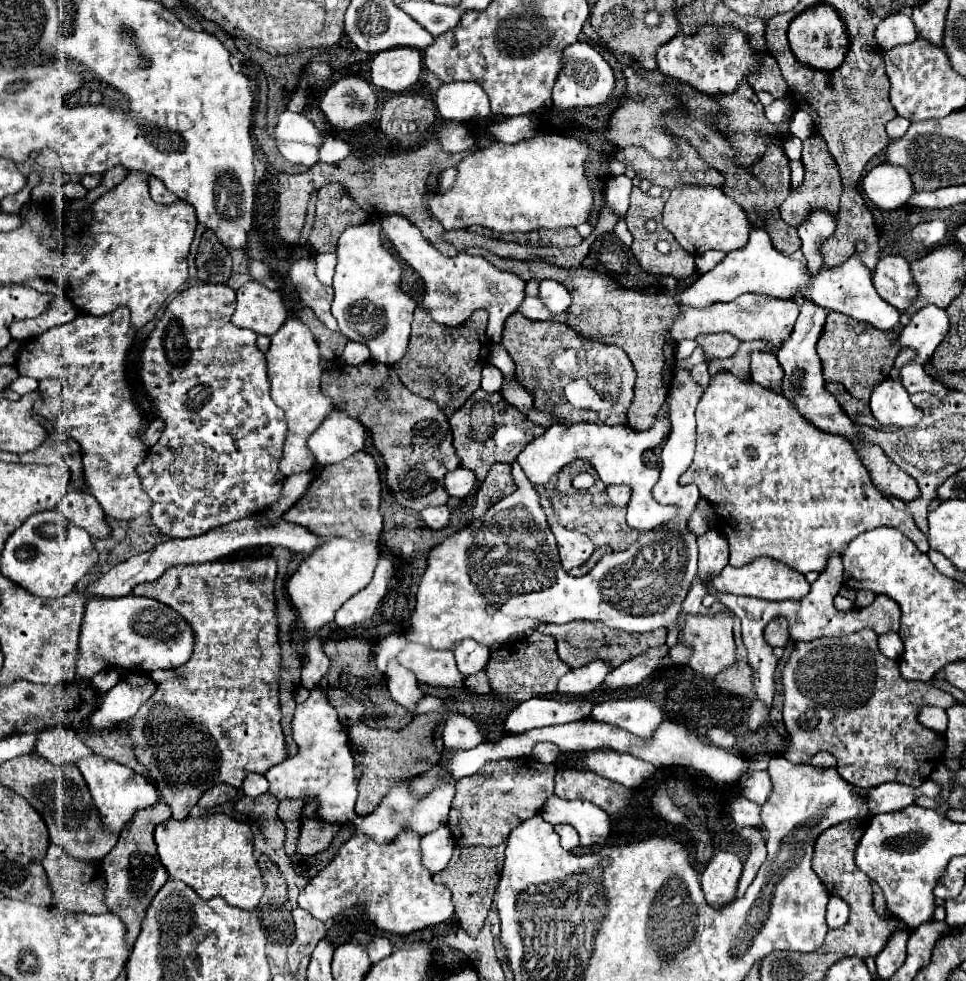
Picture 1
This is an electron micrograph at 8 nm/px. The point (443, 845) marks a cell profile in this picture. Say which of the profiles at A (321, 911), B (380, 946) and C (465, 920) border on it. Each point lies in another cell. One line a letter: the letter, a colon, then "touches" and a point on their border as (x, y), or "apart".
A: touches (421, 857)
B: apart
C: touches (448, 862)

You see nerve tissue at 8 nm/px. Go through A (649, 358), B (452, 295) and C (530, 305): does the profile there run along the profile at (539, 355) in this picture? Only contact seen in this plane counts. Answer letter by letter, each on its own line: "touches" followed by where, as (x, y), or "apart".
A: touches (618, 348)
B: touches (503, 326)
C: touches (534, 319)

